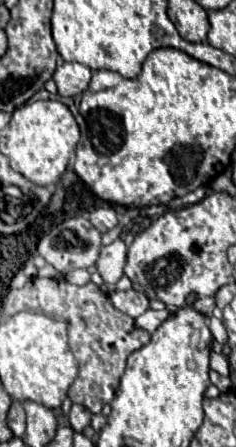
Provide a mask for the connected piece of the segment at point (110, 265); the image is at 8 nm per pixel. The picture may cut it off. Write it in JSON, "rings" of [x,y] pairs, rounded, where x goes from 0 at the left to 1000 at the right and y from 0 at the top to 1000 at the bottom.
{"rings":[[[496,535],[470,548],[428,557],[428,570],[419,570],[403,597],[445,633],[496,633],[513,624],[521,597],[530,597],[530,575],[538,575],[538,553],[513,535]]]}

